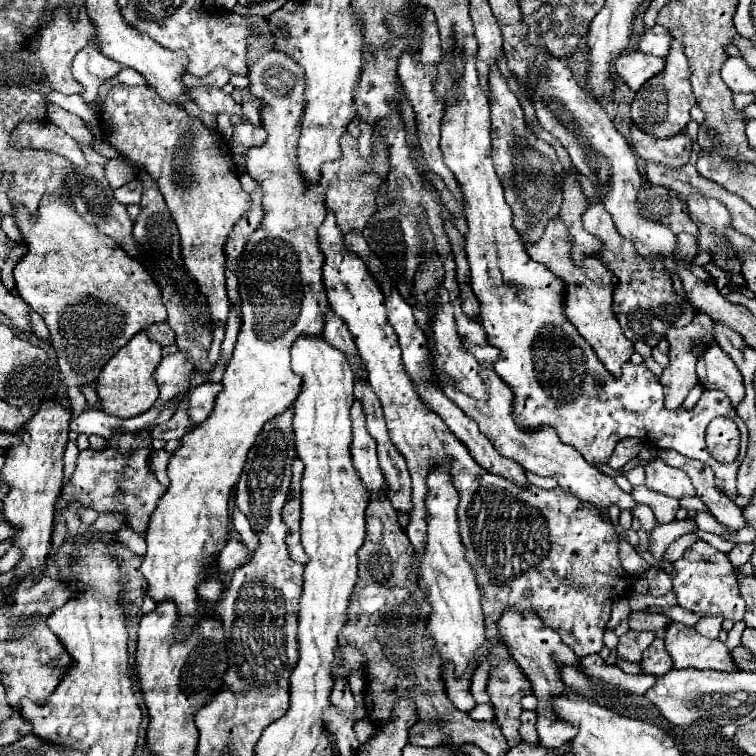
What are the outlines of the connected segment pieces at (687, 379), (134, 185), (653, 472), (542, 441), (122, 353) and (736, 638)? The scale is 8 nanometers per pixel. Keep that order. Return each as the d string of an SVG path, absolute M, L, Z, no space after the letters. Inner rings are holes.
M696 315L692 319L692 323L688 323L686 327L670 327L666 333L666 339L670 343L670 365L664 369L664 373L660 375L660 383L664 387L664 395L666 395L666 407L668 409L678 409L682 405L682 401L686 399L686 395L690 393L690 389L698 383L698 375L696 375L696 355L692 351L692 345L702 343L706 345L710 339L714 339L712 335L712 319L700 319L700 315ZM694 321L702 321L702 323L694 323Z
M132 179L130 183L126 183L126 185L122 185L120 189L114 191L114 197L122 205L138 205L140 195L142 195L142 181L138 181L138 179Z
M654 459L644 465L646 469L646 487L668 497L690 497L696 495L690 477L676 467L666 465L662 459Z
M484 369L484 383L488 387L488 399L470 399L468 405L464 405L464 411L470 413L470 417L478 423L478 429L492 441L496 451L504 457L514 459L520 463L526 471L532 471L536 475L548 475L556 477L562 489L578 495L578 499L594 503L596 507L608 507L610 503L616 503L620 509L632 509L636 501L632 499L630 493L624 493L612 477L600 473L594 465L590 465L574 447L564 445L556 431L552 427L538 427L538 429L518 429L514 415L512 415L512 405L514 405L514 393L512 389L498 377L494 375L494 383L488 383L488 369Z
M140 331L122 347L102 369L96 379L96 393L100 397L100 405L106 413L118 415L122 419L136 417L148 411L158 401L158 383L154 381L154 371L162 359L162 345L152 341L146 331Z
M738 621L738 623L734 623L734 627L728 631L726 647L734 649L734 647L738 647L738 645L740 645L740 637L742 637L742 631L744 631L744 627L746 627L746 623L744 623L744 621Z

